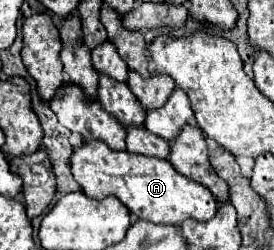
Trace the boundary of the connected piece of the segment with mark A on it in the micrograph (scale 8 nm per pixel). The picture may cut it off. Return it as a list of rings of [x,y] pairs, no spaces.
[[[84,142],[74,150],[72,174],[80,184],[82,192],[90,198],[116,196],[132,214],[142,220],[160,224],[182,224],[186,218],[208,220],[216,212],[216,200],[206,186],[184,178],[168,160],[164,158],[144,158],[144,154],[128,154],[128,150],[112,150],[104,142]]]

